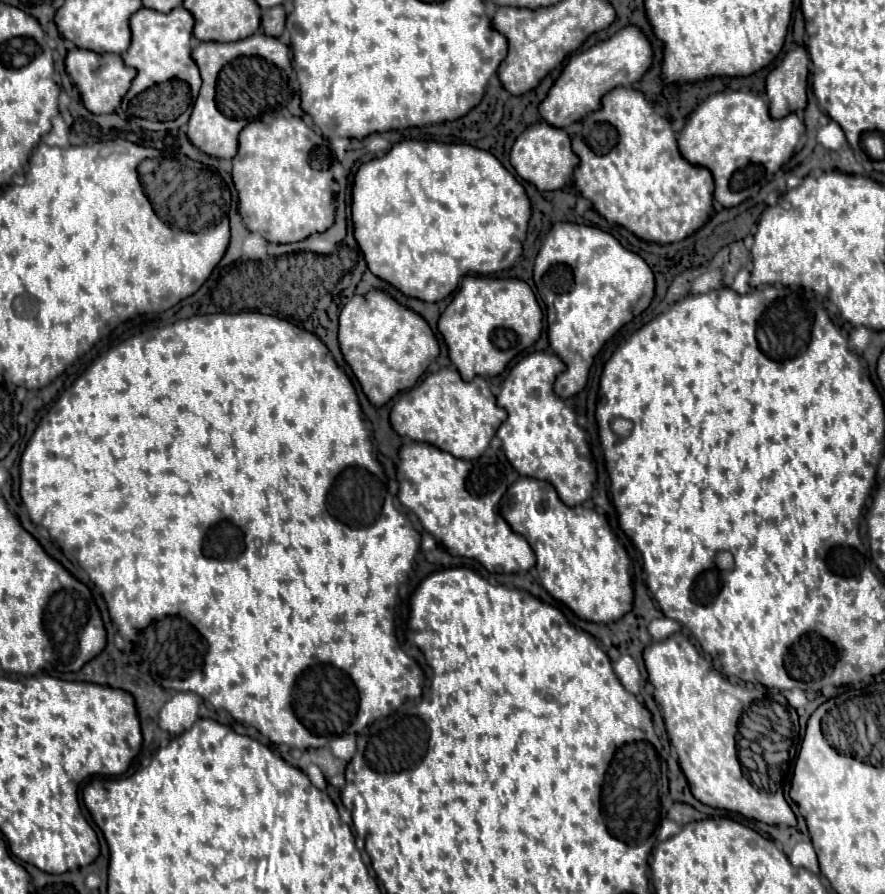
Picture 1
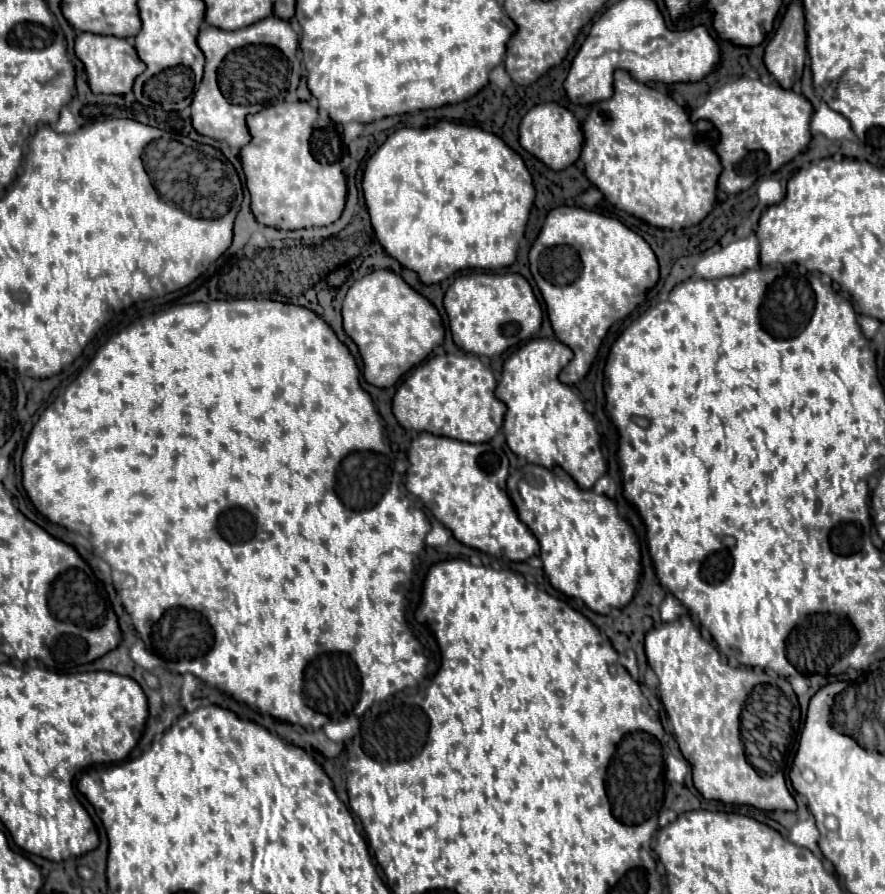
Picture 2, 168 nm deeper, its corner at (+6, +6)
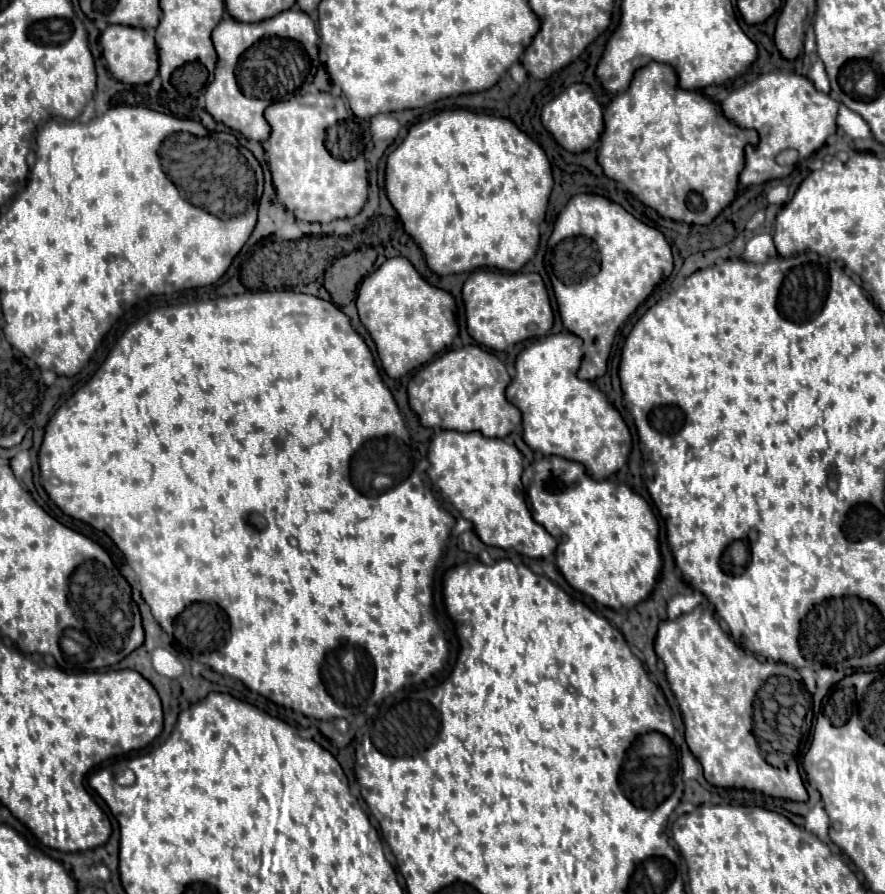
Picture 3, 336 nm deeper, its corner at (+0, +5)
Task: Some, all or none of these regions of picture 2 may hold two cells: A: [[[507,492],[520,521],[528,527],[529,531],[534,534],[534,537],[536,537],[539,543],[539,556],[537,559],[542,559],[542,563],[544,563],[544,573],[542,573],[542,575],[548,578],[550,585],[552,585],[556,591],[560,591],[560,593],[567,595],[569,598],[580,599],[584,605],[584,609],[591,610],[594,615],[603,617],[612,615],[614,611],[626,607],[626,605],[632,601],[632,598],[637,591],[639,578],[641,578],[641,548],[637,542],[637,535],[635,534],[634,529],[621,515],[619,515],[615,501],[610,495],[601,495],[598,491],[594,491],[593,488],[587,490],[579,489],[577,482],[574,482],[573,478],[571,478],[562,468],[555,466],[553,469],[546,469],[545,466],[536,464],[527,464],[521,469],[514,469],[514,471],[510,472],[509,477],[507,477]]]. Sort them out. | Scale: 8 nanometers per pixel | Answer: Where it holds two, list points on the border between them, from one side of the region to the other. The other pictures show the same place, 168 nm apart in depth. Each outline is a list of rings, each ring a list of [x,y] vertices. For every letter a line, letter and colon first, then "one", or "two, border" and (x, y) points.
A: one

